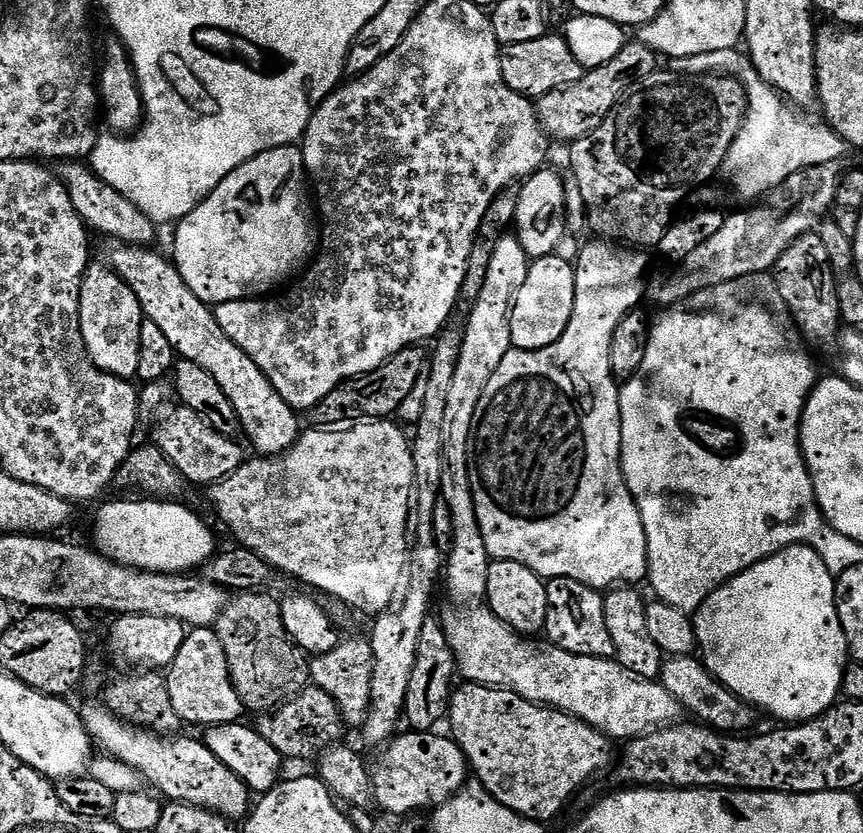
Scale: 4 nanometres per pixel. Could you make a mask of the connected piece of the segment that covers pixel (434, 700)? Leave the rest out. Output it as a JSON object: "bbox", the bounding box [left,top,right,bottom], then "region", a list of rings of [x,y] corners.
{"bbox":[404,617,455,733],"region":[[[427,617],[418,637],[418,644],[414,653],[414,666],[410,676],[409,688],[404,702],[404,718],[410,722],[409,726],[417,733],[429,733],[446,714],[450,700],[450,686],[452,674],[455,675],[455,653],[448,641],[448,634],[434,617]]]}

